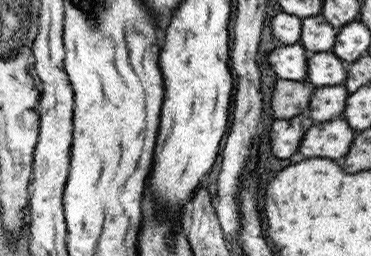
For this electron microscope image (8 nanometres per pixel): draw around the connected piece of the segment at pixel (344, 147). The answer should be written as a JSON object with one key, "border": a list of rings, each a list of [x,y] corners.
{"border":[[[341,117],[311,126],[299,146],[299,152],[307,158],[343,158],[353,142],[353,129]]]}

